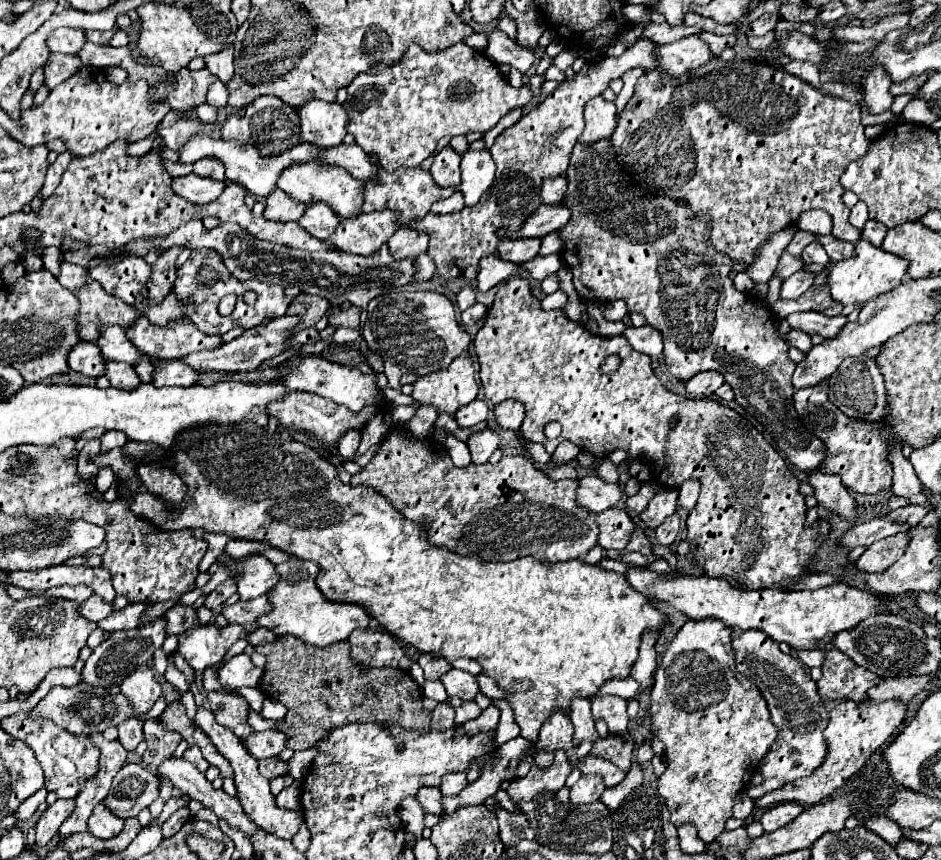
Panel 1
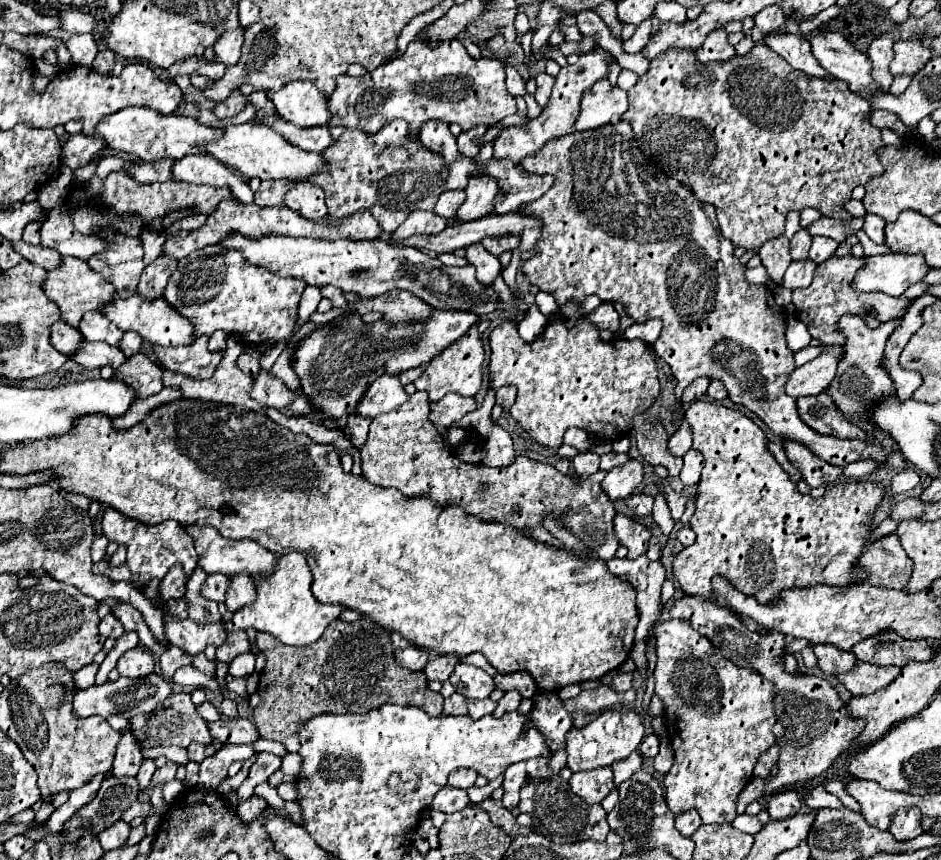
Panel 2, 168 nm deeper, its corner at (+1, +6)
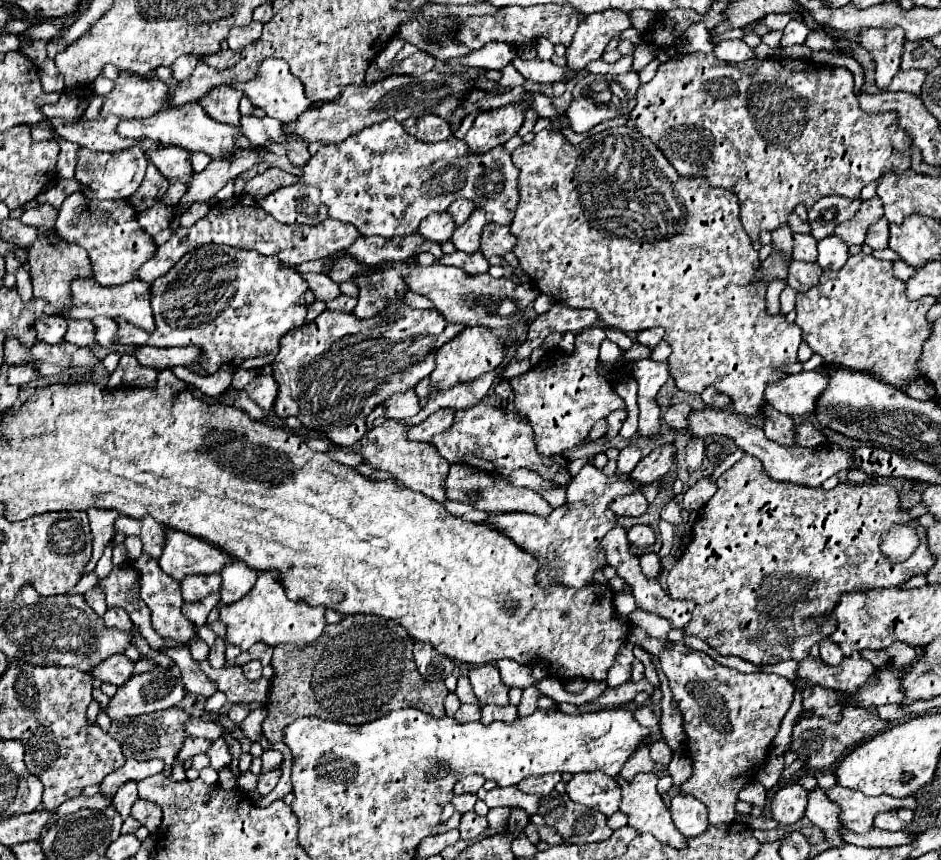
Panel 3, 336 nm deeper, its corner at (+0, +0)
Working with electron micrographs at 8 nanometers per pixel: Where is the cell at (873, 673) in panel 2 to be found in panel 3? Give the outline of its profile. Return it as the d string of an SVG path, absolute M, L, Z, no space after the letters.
M852 653L852 657L844 657L842 663L836 667L822 665L820 659L806 657L804 661L800 661L798 677L808 679L826 689L856 693L868 685L868 679L874 677L876 671L878 669L870 665L870 661L862 659L860 653Z

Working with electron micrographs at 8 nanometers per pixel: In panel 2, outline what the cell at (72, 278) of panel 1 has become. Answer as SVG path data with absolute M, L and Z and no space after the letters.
M23 239L11 243L11 247L13 247L19 255L23 255L27 261L31 261L31 263L35 263L35 265L41 265L41 267L47 269L47 271L53 269L53 267L57 267L57 263L59 263L59 253L57 253L57 251L49 251L47 247L29 245L29 243L25 243Z

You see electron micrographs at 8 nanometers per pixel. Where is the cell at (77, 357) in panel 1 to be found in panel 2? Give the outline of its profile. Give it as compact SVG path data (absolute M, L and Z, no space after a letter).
M59 319L51 327L51 343L59 353L71 355L71 351L77 351L77 347L81 347L83 339L75 327L69 327L63 319Z

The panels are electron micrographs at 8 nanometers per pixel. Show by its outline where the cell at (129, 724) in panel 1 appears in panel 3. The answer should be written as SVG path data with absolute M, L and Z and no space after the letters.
M126 781L126 785L118 787L118 793L114 795L112 801L114 801L118 813L122 815L122 819L126 819L130 815L130 809L136 799L138 799L138 781Z

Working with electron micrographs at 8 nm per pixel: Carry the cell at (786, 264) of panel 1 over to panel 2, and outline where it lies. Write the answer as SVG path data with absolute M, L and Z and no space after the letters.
M799 229L799 231L791 237L791 257L793 257L795 261L805 259L805 257L807 257L807 253L809 253L811 241L813 241L813 237L809 235L809 231Z

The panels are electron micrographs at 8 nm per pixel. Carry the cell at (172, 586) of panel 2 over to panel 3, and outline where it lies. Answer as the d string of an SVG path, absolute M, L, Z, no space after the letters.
M220 573L214 575L187 575L180 581L182 599L186 603L196 603L206 599L210 593L218 593Z

